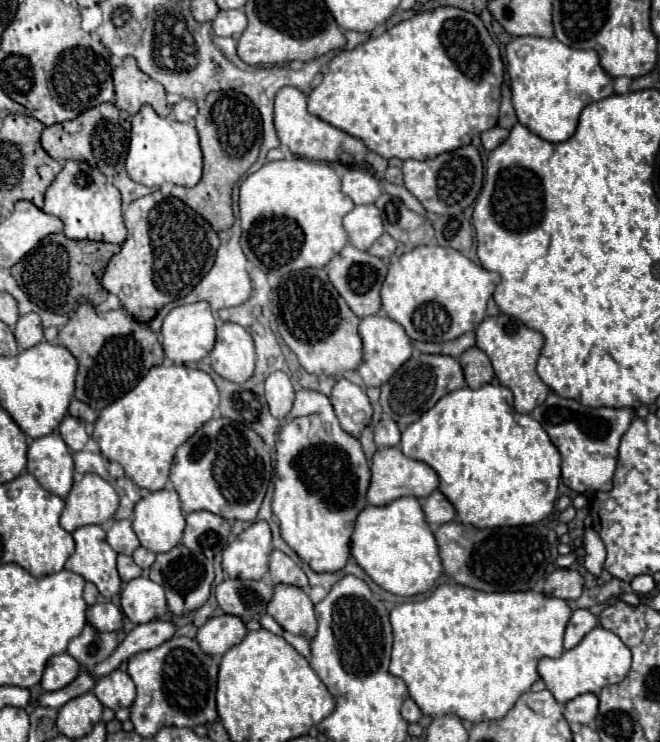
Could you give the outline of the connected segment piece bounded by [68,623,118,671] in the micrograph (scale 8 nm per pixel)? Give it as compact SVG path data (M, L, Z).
M86 623L84 631L68 643L68 653L84 669L90 671L94 665L98 665L100 661L110 657L116 647L118 647L116 633L100 633L94 625Z

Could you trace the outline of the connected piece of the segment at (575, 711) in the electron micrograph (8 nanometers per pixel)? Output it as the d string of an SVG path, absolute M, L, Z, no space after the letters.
M594 693L578 695L576 699L566 703L564 717L568 723L590 723L598 715L598 697Z

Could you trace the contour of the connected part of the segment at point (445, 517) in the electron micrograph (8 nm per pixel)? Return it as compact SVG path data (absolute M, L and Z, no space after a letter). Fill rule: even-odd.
M432 491L424 501L422 501L422 509L424 509L424 517L432 527L438 527L442 523L448 523L456 517L452 503L440 493L440 491Z

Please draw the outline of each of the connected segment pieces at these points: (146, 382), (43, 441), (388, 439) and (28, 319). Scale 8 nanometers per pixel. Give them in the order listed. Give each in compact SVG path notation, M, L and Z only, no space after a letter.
M165 362L152 367L132 391L128 391L122 399L114 401L112 405L108 405L100 411L100 415L94 423L94 431L92 431L92 439L100 445L102 455L110 461L120 463L124 473L138 487L146 487L148 491L160 491L168 483L168 471L170 471L178 445L188 441L188 437L192 437L206 421L223 417L220 408L216 408L218 402L220 403L218 389L208 389L208 381L212 381L212 377L206 371L195 369L195 367L200 368L198 363L175 364Z
M58 431L38 437L30 443L28 473L34 475L44 489L62 499L70 493L74 461L70 449L66 447Z
M382 419L374 427L374 443L378 447L394 447L400 443L400 429L392 419Z
M36 313L22 315L18 319L18 323L14 325L14 337L16 337L20 349L30 349L36 343L40 343L44 339L42 325L40 325L40 317Z

